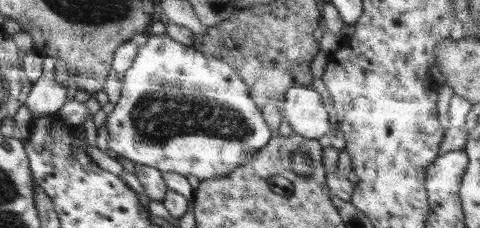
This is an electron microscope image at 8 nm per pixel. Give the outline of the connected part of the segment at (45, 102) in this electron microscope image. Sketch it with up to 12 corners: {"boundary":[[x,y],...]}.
{"boundary":[[55,77],[35,81],[26,104],[31,118],[58,114],[72,87]]}

